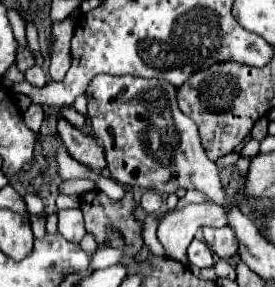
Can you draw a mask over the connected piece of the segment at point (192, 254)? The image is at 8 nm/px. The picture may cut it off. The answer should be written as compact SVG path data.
M193 239L193 243L189 245L187 249L187 259L191 265L195 267L207 267L207 265L213 265L213 255L211 255L211 249L199 241L199 239Z

